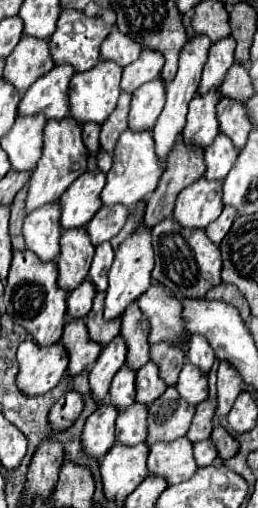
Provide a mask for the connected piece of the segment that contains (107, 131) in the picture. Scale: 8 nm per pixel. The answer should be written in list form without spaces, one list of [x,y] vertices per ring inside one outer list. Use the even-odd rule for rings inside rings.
[[[120,93],[120,101],[114,109],[114,113],[102,123],[102,131],[100,131],[100,145],[104,151],[112,153],[120,133],[124,133],[128,129],[128,111],[130,111],[130,101],[132,101],[132,93]]]

